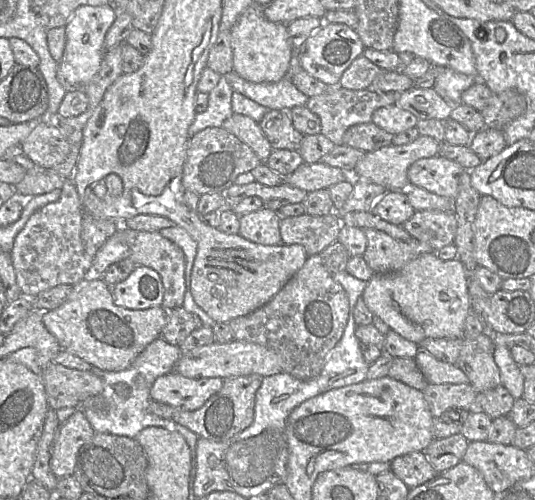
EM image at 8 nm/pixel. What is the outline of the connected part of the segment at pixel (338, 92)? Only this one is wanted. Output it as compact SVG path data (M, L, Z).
M336 86L324 94L309 97L305 106L319 117L320 133L335 145L341 145L347 129L357 124L372 122L373 113L381 107L396 104L398 94L376 92L372 89L350 90Z

